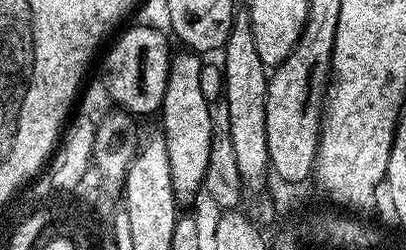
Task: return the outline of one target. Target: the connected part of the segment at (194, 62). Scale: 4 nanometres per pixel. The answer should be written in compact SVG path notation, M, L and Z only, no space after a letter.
M180 51L172 58L170 75L166 83L166 95L162 99L162 107L158 114L161 121L162 132L166 139L167 154L170 155L170 179L176 192L177 198L192 197L204 188L204 176L206 167L210 163L210 139L212 138L212 128L210 127L210 111L208 106L210 101L202 95L201 74L203 64L201 58L191 51Z

